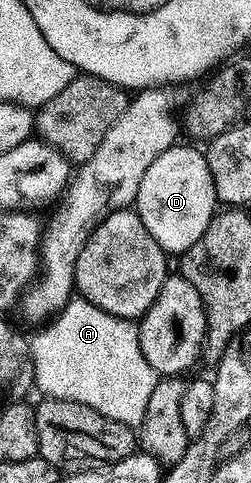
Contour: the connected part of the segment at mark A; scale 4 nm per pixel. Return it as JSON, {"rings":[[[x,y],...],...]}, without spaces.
{"rings":[[[74,296],[63,309],[57,311],[45,328],[31,338],[36,389],[41,389],[42,395],[87,404],[87,408],[95,408],[95,412],[111,420],[119,420],[134,428],[140,427],[143,412],[147,412],[147,400],[151,392],[155,392],[159,375],[151,368],[151,364],[147,364],[147,356],[143,356],[137,326],[130,319],[116,318],[114,314],[103,312],[103,308],[91,304],[86,298]]]}

